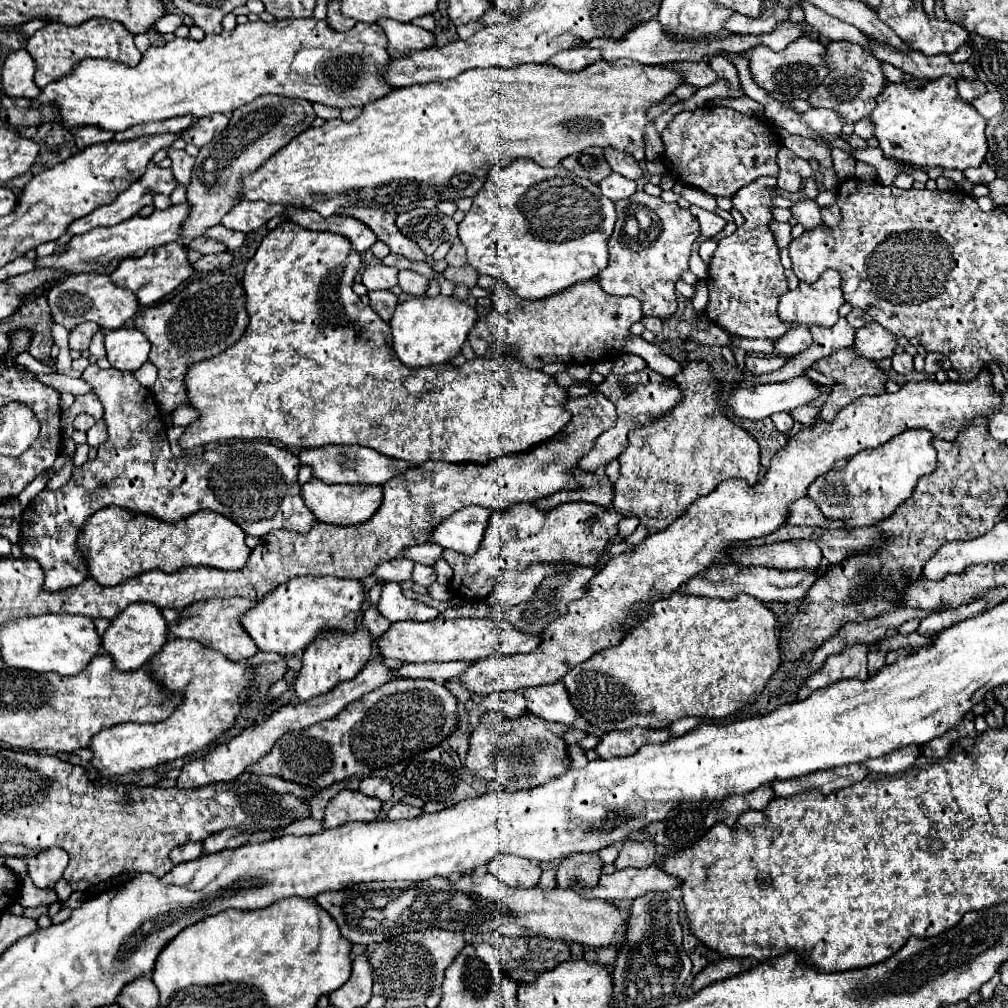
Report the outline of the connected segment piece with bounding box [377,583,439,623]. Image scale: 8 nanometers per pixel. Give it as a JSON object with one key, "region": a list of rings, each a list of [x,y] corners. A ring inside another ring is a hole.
{"region":[[[385,583],[381,599],[377,603],[377,609],[383,617],[387,617],[391,623],[395,621],[433,621],[439,611],[435,607],[429,607],[417,599],[407,599],[401,593],[401,587],[397,583]]]}

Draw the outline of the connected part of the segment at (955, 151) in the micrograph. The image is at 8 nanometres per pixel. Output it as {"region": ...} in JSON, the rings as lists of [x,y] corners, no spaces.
{"region":[[[949,75],[935,81],[911,79],[907,83],[887,83],[875,101],[877,107],[871,113],[871,121],[875,123],[879,147],[883,149],[885,157],[893,157],[899,163],[915,167],[945,167],[959,171],[965,171],[967,167],[979,167],[983,163],[987,153],[985,119],[981,119],[981,115],[977,115],[969,103],[959,99],[955,79],[949,79]]]}

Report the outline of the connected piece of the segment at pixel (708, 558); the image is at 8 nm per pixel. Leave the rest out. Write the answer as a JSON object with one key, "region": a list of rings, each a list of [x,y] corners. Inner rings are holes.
{"region":[[[983,369],[979,373],[979,377],[975,377],[973,381],[965,381],[965,383],[957,383],[957,381],[937,383],[937,381],[929,381],[929,379],[907,381],[905,385],[901,385],[901,389],[897,393],[881,393],[881,395],[873,395],[873,397],[855,399],[853,403],[843,407],[843,411],[839,415],[835,415],[835,419],[831,423],[819,421],[815,425],[803,425],[793,437],[787,439],[787,445],[773,455],[769,471],[753,487],[741,479],[725,479],[723,483],[719,483],[713,493],[693,501],[689,505],[689,511],[685,511],[679,519],[675,519],[665,531],[647,535],[647,539],[643,539],[639,545],[635,545],[633,551],[613,557],[601,571],[597,571],[595,577],[587,583],[587,593],[581,599],[569,603],[569,611],[565,615],[561,615],[559,619],[555,619],[553,623],[549,623],[549,627],[543,629],[541,643],[533,653],[513,655],[513,657],[489,657],[489,659],[477,661],[461,673],[461,677],[459,677],[461,685],[475,695],[487,697],[487,695],[493,695],[499,691],[515,691],[515,689],[523,689],[523,687],[535,687],[535,685],[547,685],[547,683],[561,681],[561,677],[567,675],[569,669],[577,667],[585,659],[589,659],[593,653],[617,645],[625,637],[625,633],[629,631],[629,624],[632,626],[631,621],[627,622],[627,614],[633,611],[635,603],[644,606],[650,601],[652,595],[657,595],[657,599],[669,597],[673,591],[677,591],[677,587],[681,587],[681,583],[687,583],[693,575],[697,575],[697,571],[705,571],[705,567],[709,567],[709,563],[715,563],[715,559],[725,549],[729,549],[735,541],[765,537],[765,535],[773,533],[777,527],[781,527],[787,517],[787,505],[793,503],[795,499],[805,497],[807,487],[819,475],[831,471],[837,459],[843,459],[843,457],[849,459],[863,449],[875,449],[907,429],[927,429],[937,439],[953,441],[959,435],[959,429],[963,429],[971,419],[991,415],[991,413],[999,411],[999,405],[1001,405],[1001,397],[997,395],[997,391],[991,385],[991,373],[987,369]]]}

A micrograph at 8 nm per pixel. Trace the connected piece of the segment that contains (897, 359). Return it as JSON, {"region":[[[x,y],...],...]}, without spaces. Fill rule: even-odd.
{"region":[[[907,353],[893,355],[891,361],[893,361],[893,369],[895,369],[899,375],[907,375],[907,373],[913,371],[913,357],[907,355]]]}

